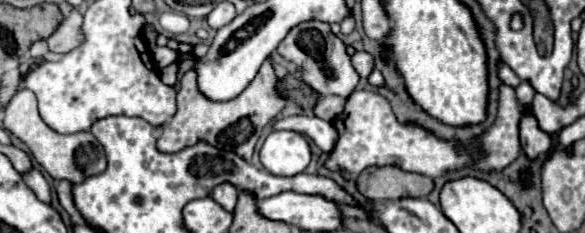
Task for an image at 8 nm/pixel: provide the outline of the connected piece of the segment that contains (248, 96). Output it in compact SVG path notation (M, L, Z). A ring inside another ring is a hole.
M267 58L259 68L257 76L249 82L249 86L233 100L215 102L209 100L197 84L197 70L187 70L179 80L177 92L177 112L171 122L167 122L157 140L157 148L161 152L179 152L199 140L207 140L209 144L217 146L219 150L231 150L243 156L247 162L253 156L253 148L263 134L263 128L275 120L275 116L287 106L287 98L279 92L279 78L273 70L273 60Z

